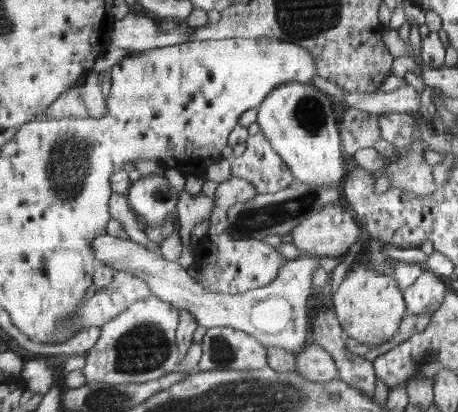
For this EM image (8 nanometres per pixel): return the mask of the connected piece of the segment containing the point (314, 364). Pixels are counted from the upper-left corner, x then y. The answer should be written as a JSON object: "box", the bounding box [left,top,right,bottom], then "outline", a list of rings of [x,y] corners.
{"box":[296,342,340,383],"outline":[[[310,342],[296,359],[299,373],[311,382],[327,383],[340,377],[335,358],[319,344]]]}

